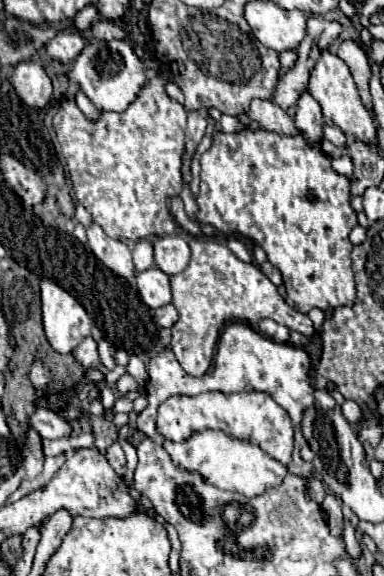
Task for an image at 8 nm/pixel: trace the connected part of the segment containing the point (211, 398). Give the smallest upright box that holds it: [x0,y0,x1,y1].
[157,393,293,465]

